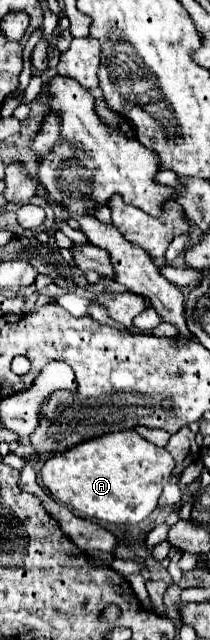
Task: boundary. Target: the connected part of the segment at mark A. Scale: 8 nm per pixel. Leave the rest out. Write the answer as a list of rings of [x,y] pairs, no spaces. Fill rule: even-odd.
[[[119,430],[79,442],[73,448],[47,458],[41,468],[41,478],[55,500],[69,504],[85,518],[105,520],[113,524],[139,524],[157,508],[157,500],[163,492],[163,486],[169,482],[173,468],[173,456],[165,448],[147,442],[135,430]]]

